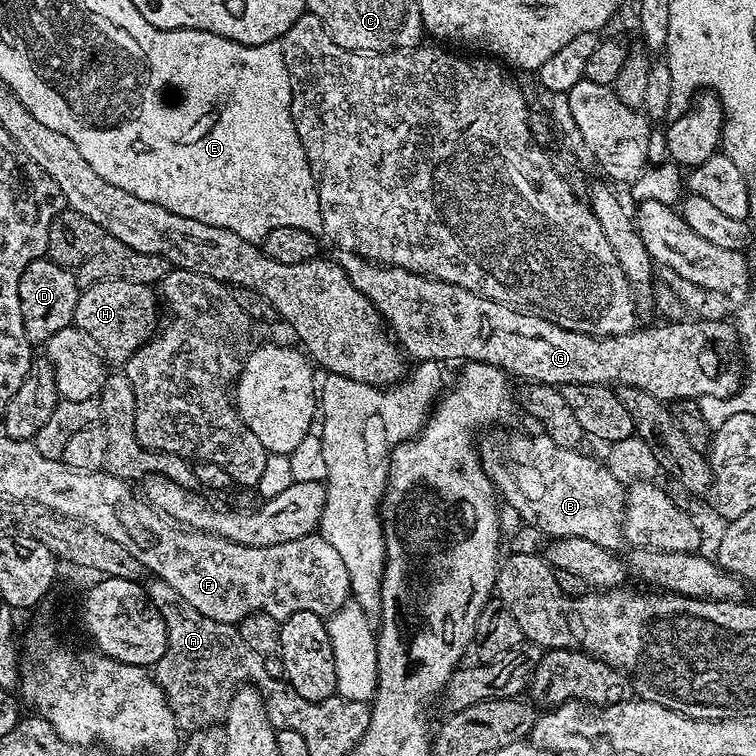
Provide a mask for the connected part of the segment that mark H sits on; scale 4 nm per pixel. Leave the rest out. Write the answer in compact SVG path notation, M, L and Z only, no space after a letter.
M103 280L81 291L72 315L75 327L88 337L93 349L109 365L131 361L132 355L157 331L158 296L149 285L125 280Z

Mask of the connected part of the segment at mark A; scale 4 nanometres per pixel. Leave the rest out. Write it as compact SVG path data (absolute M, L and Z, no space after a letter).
M149 579L148 582L152 586L152 593L148 598L150 600L156 596L156 601L152 604L158 611L164 608L160 616L164 619L165 630L168 632L166 654L162 654L162 658L154 666L154 675L157 684L164 691L170 710L176 716L176 723L181 729L188 728L187 730L219 725L225 719L232 693L240 685L248 682L250 677L265 676L267 671L256 659L256 655L248 649L246 642L242 642L242 634L236 624L218 622L214 618L206 618L206 614L196 616L198 610L194 610L194 606L190 606L180 596L172 596L172 608L176 608L176 612L168 612L168 604L164 604L164 596L160 596L160 588L156 588L153 579Z

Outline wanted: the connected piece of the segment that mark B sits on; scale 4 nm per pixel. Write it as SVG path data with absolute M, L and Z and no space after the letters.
M488 430L479 437L478 451L480 453L480 464L484 467L484 472L491 478L492 485L495 486L497 493L521 516L523 523L530 527L536 527L544 533L545 537L570 537L589 539L590 542L597 543L606 549L616 550L619 544L625 543L624 538L624 513L626 511L626 488L623 483L620 483L618 478L614 476L608 469L603 459L595 460L592 456L587 456L584 450L577 450L575 448L563 448L558 446L558 442L554 442L549 436L543 434L535 434L536 436L527 436L524 432L496 432L500 430Z

